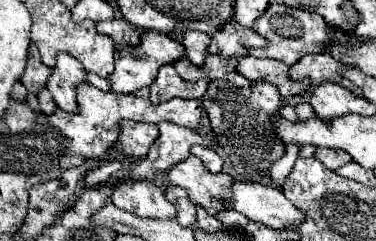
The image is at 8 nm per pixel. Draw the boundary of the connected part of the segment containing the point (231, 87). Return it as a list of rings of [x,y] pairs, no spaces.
[[[212,79],[208,83],[208,89],[206,89],[206,95],[202,97],[202,105],[210,117],[210,125],[212,125],[212,131],[216,131],[218,135],[222,135],[222,149],[220,153],[224,155],[224,159],[228,161],[226,163],[226,171],[234,177],[238,177],[240,181],[252,181],[252,183],[262,183],[262,185],[274,185],[268,171],[270,171],[270,165],[274,161],[278,161],[282,155],[284,155],[284,147],[280,147],[280,141],[276,141],[274,133],[272,133],[272,125],[268,125],[268,117],[272,113],[278,113],[280,107],[284,107],[284,101],[278,93],[278,89],[272,85],[272,83],[252,83],[250,87],[238,87],[230,81],[218,81],[218,79]]]

